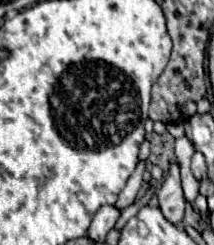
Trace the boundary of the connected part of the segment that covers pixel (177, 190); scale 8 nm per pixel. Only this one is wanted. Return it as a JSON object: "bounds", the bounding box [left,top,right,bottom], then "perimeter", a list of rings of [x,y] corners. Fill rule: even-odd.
{"bounds":[158,163,186,223],"perimeter":[[[174,163],[170,167],[168,177],[164,179],[160,191],[158,191],[158,201],[160,201],[160,209],[164,213],[164,217],[170,223],[180,223],[184,217],[184,205],[186,199],[182,195],[182,187],[180,187],[180,173],[178,173],[178,165]]]}

